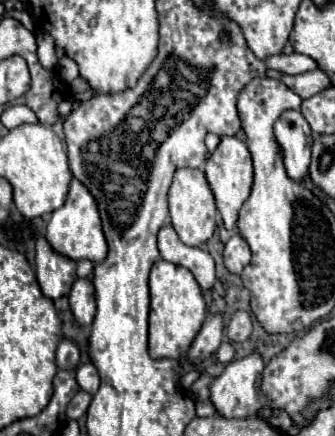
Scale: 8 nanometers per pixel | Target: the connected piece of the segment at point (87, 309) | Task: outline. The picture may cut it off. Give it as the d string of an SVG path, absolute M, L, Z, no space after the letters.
M76 279L70 291L70 309L80 325L90 325L96 315L94 287L90 279Z

